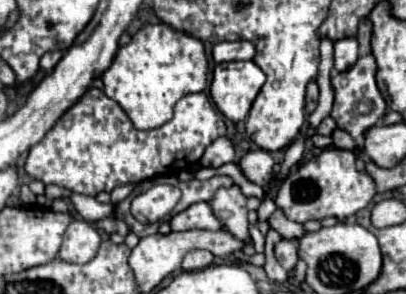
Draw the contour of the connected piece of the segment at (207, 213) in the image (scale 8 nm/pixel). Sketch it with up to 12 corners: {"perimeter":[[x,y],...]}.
{"perimeter":[[195,203],[171,219],[171,231],[221,229],[209,203]]}

